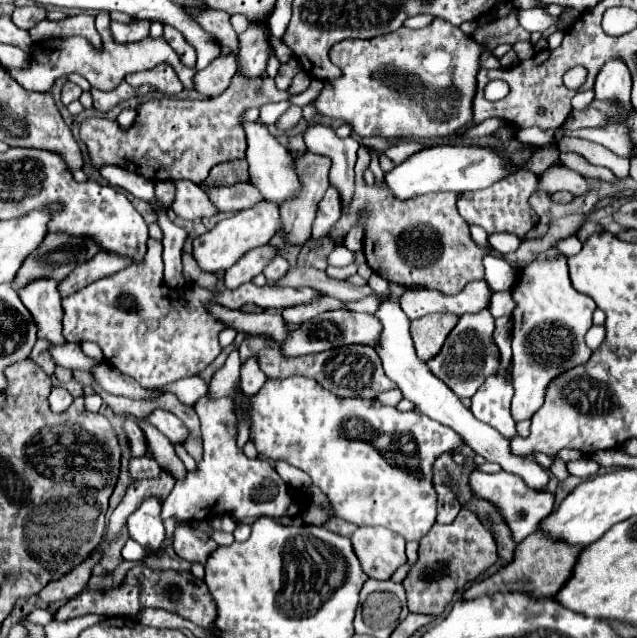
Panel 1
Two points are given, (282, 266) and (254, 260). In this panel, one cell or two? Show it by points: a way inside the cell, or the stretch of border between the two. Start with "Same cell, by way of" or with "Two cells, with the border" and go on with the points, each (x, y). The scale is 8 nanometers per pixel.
Two cells, with the border (263, 273), (264, 268), (268, 265), (268, 262), (271, 261), (271, 259), (275, 257), (275, 255), (278, 253)

